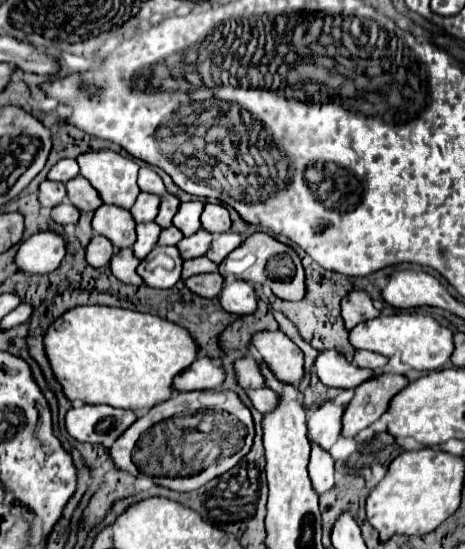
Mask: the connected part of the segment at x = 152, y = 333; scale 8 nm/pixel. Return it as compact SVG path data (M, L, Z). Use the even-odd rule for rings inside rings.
M109 306L71 308L47 328L43 336L43 348L55 380L61 384L63 394L71 402L79 400L83 404L109 404L113 408L129 410L143 410L169 400L169 396L173 394L173 378L197 358L195 342L177 324L153 314Z

